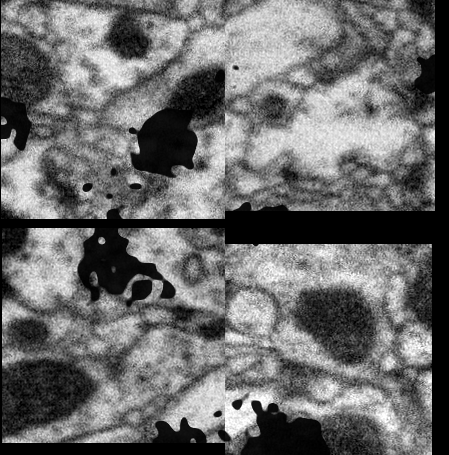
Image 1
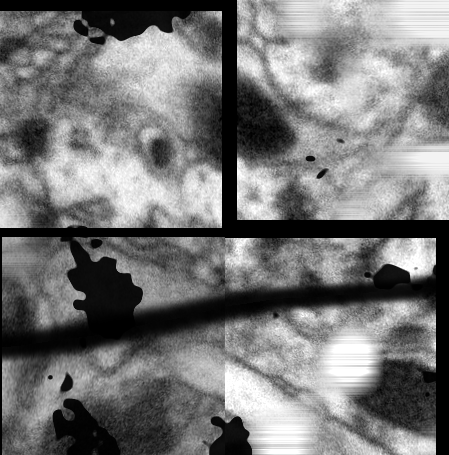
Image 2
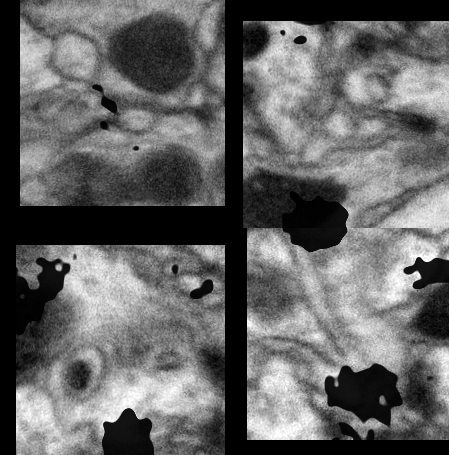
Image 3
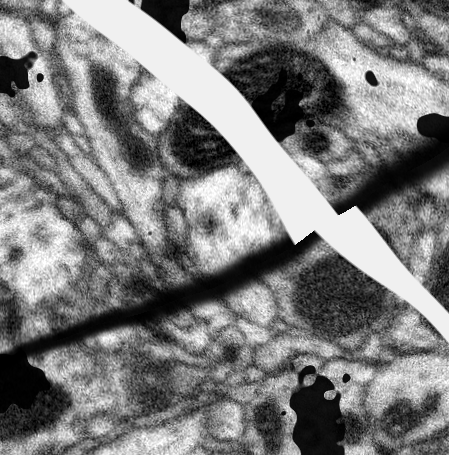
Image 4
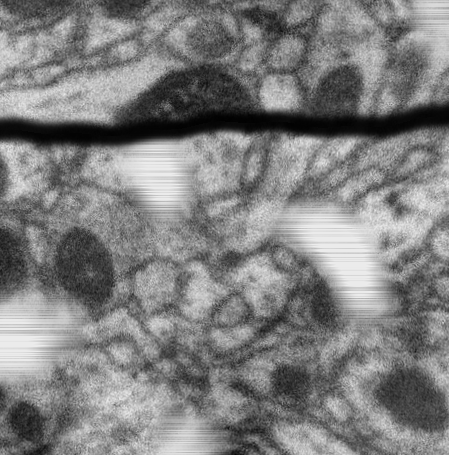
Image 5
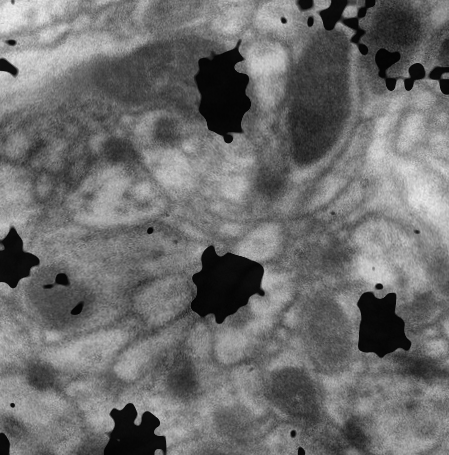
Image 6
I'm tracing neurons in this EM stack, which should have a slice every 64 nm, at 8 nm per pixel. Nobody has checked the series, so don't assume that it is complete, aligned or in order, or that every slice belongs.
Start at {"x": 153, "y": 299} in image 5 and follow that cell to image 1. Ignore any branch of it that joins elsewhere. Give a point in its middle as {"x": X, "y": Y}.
{"x": 248, "y": 311}

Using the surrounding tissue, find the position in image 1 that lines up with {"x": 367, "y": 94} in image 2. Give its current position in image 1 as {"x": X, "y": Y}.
{"x": 98, "y": 69}

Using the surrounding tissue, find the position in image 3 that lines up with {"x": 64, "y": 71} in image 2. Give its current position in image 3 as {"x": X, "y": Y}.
{"x": 168, "y": 294}

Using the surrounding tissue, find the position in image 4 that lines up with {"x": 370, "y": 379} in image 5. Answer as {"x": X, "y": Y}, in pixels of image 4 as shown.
{"x": 56, "y": 386}

